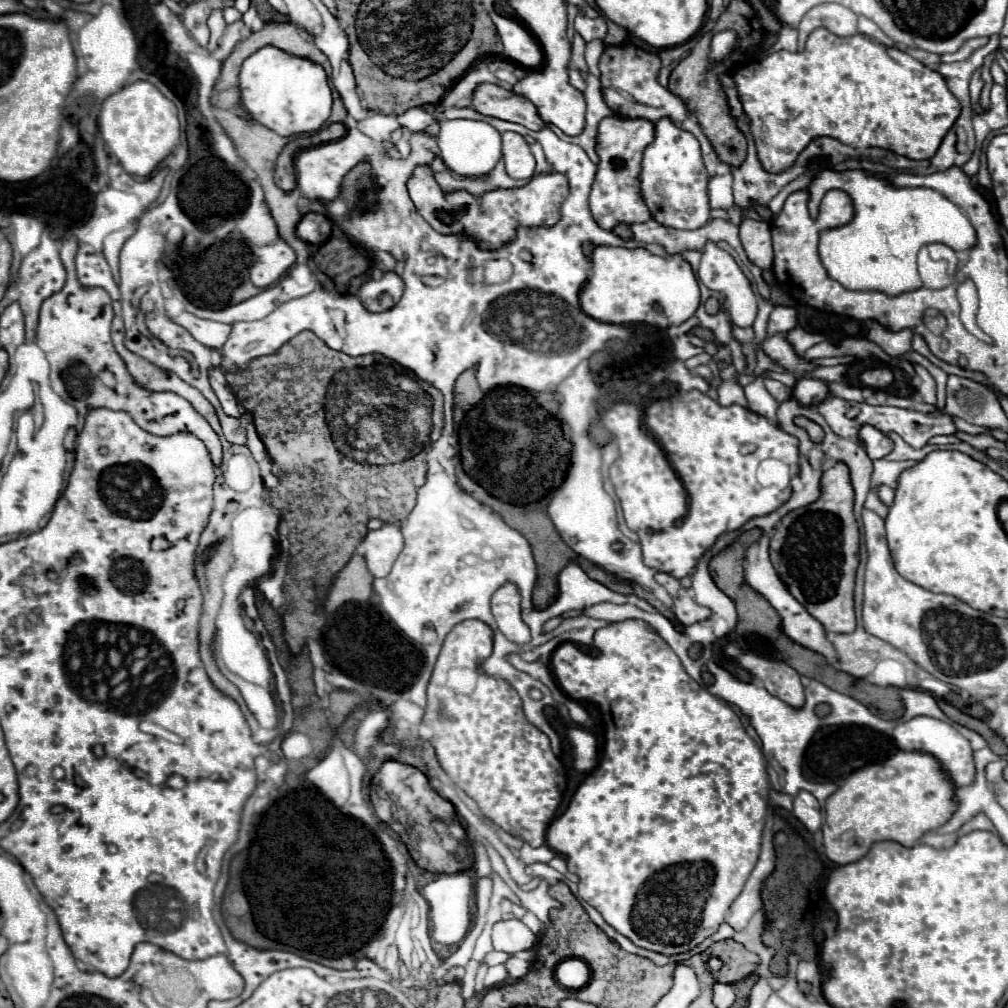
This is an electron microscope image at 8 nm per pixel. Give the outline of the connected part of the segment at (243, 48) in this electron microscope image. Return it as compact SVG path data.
M271 22L259 32L253 32L249 38L237 44L237 48L231 52L231 56L221 66L221 78L237 78L241 64L245 58L249 58L253 52L257 52L263 46L275 46L291 56L307 58L313 62L313 54L321 54L321 50L313 44L313 38L295 24L277 24Z

